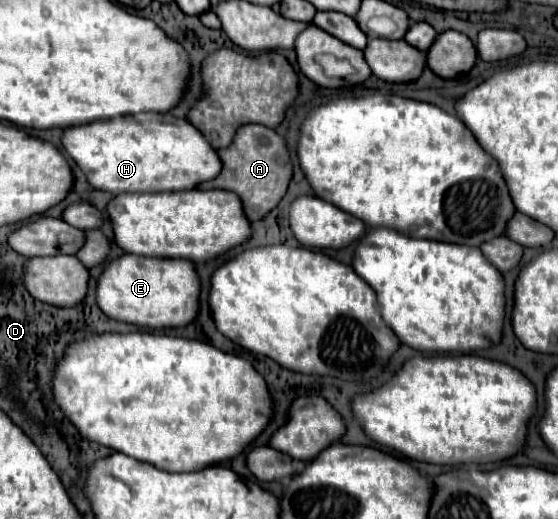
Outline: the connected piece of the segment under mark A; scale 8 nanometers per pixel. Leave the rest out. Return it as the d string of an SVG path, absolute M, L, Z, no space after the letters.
M244 125L238 129L232 145L228 149L218 151L224 169L222 173L202 183L200 189L230 189L240 195L246 215L250 221L264 219L288 191L288 185L292 181L292 163L290 163L290 151L288 151L288 163L286 163L286 141L280 137L274 129L268 129L264 125Z

